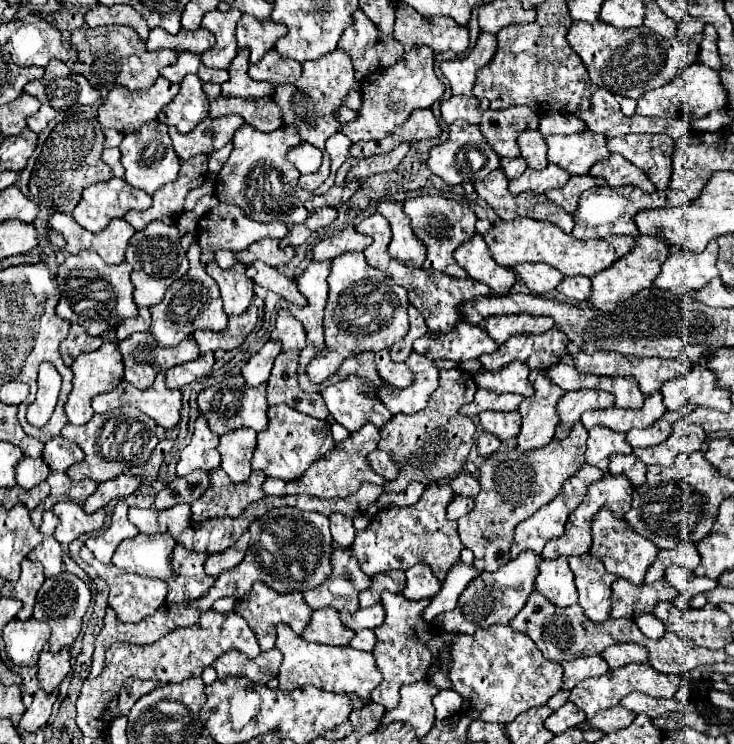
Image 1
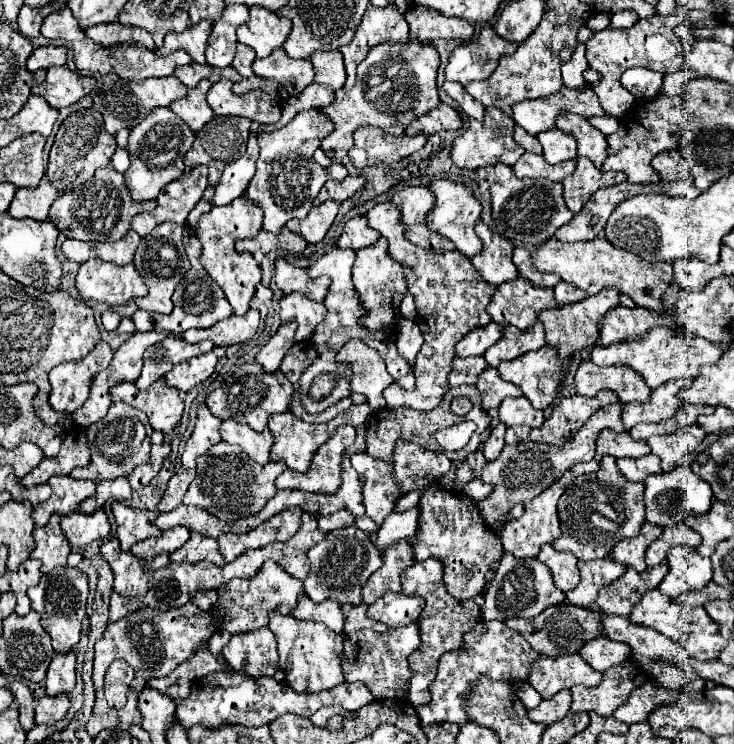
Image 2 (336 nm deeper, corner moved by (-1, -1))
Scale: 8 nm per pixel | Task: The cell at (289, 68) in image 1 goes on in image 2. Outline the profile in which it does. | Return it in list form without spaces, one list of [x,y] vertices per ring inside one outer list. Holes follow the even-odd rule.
[[[275,48],[267,58],[253,62],[253,72],[261,78],[273,78],[287,88],[291,96],[299,96],[309,84],[313,84],[315,72],[309,58],[289,58],[283,48]]]

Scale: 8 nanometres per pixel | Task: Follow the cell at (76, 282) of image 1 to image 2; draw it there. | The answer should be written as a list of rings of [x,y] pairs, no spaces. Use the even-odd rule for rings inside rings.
[[[93,258],[81,264],[77,290],[85,300],[103,302],[107,306],[121,306],[131,298],[147,296],[147,286],[133,264],[115,266]]]

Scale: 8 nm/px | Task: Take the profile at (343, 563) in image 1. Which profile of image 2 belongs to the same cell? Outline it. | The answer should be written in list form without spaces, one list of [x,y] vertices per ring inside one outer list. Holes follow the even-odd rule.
[[[357,526],[329,532],[317,546],[309,550],[307,556],[311,570],[303,582],[303,588],[313,602],[339,600],[341,604],[361,604],[363,584],[381,566],[381,552],[375,548],[369,534],[361,532]]]

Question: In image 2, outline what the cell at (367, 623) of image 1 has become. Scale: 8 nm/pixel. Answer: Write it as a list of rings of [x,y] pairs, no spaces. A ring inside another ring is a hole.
[[[359,604],[359,606],[351,606],[351,608],[349,608],[349,612],[347,612],[347,616],[345,616],[343,632],[361,630],[361,628],[373,628],[373,630],[377,630],[377,632],[387,630],[385,624],[367,618],[367,604]]]

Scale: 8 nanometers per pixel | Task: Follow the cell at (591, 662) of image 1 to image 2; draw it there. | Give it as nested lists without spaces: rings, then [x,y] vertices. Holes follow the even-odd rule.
[[[541,654],[531,666],[527,682],[541,694],[541,698],[551,698],[559,690],[575,684],[597,686],[601,682],[601,672],[593,670],[579,654],[567,654],[559,658]]]

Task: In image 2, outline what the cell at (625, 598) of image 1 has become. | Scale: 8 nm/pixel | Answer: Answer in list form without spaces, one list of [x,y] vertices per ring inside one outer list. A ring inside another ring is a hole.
[[[665,562],[655,568],[647,568],[645,572],[635,572],[631,566],[627,566],[625,574],[619,580],[599,590],[597,606],[607,614],[629,616],[629,612],[639,602],[643,592],[657,588],[659,582],[665,578],[667,570],[669,566]]]

